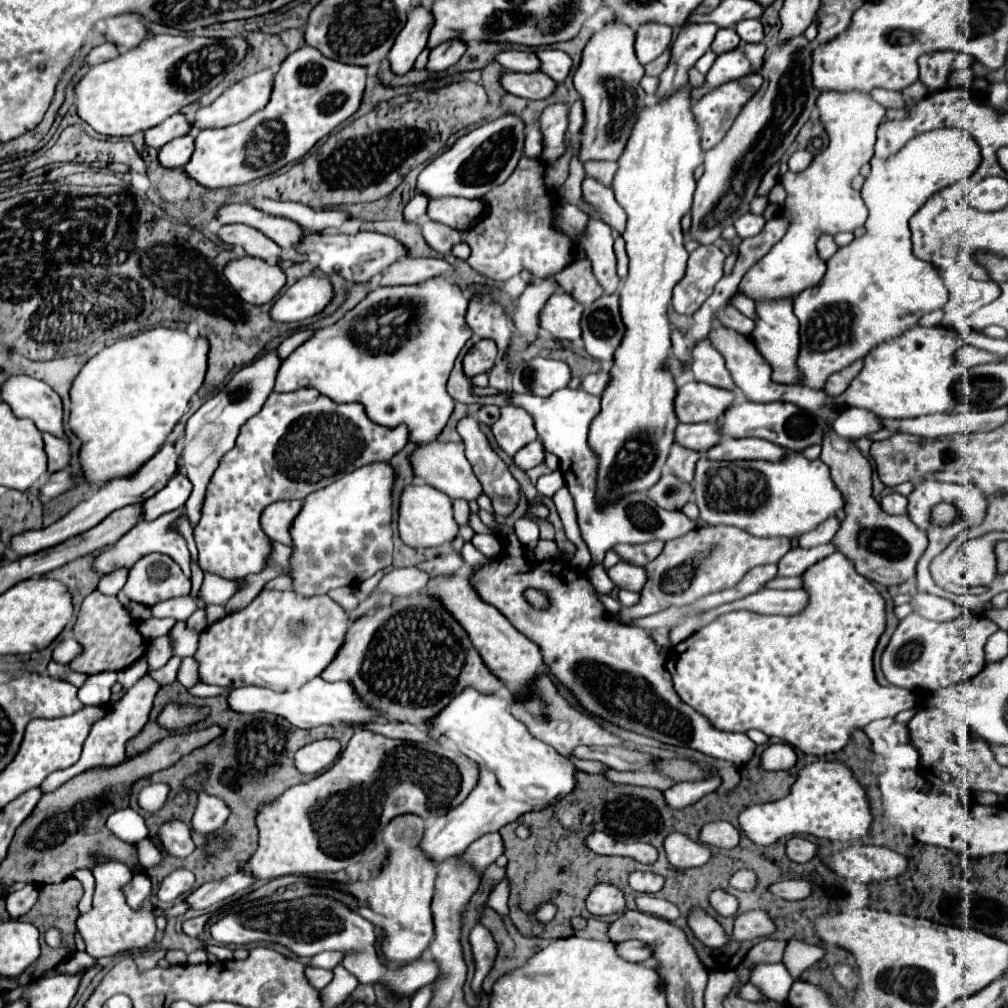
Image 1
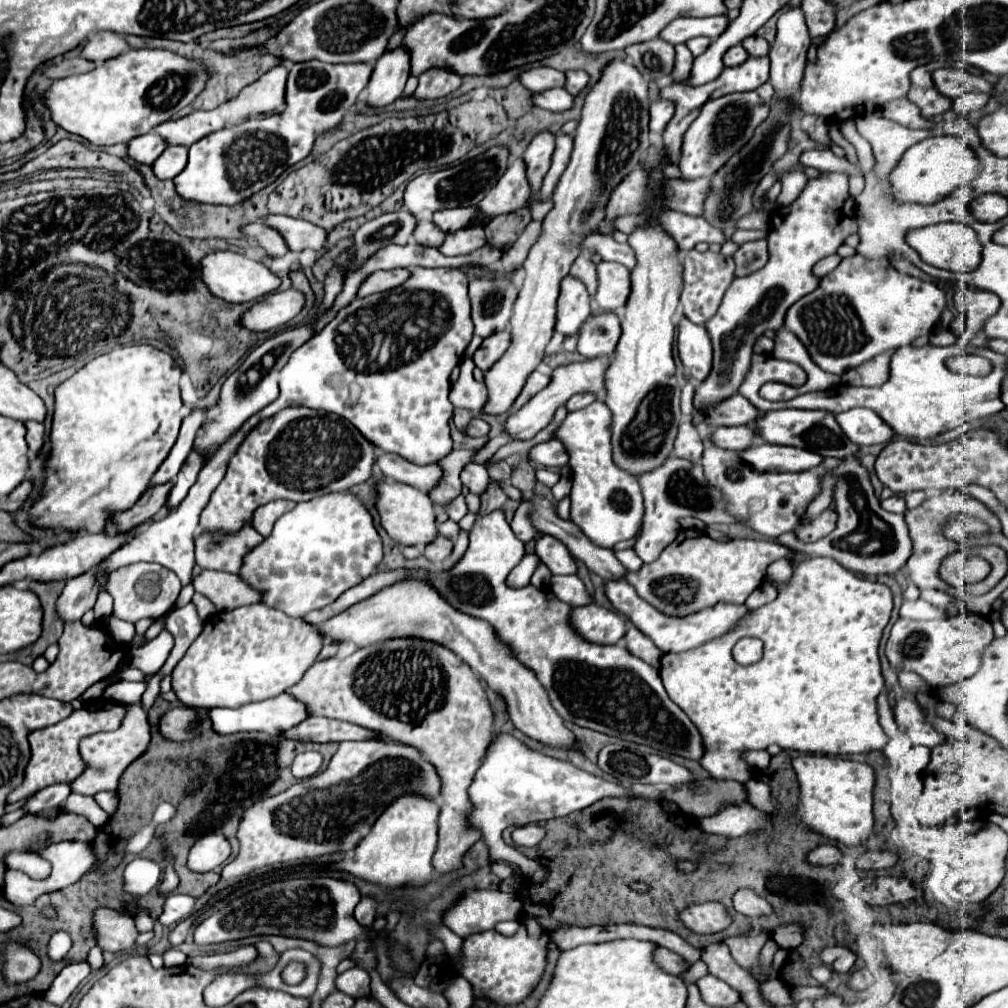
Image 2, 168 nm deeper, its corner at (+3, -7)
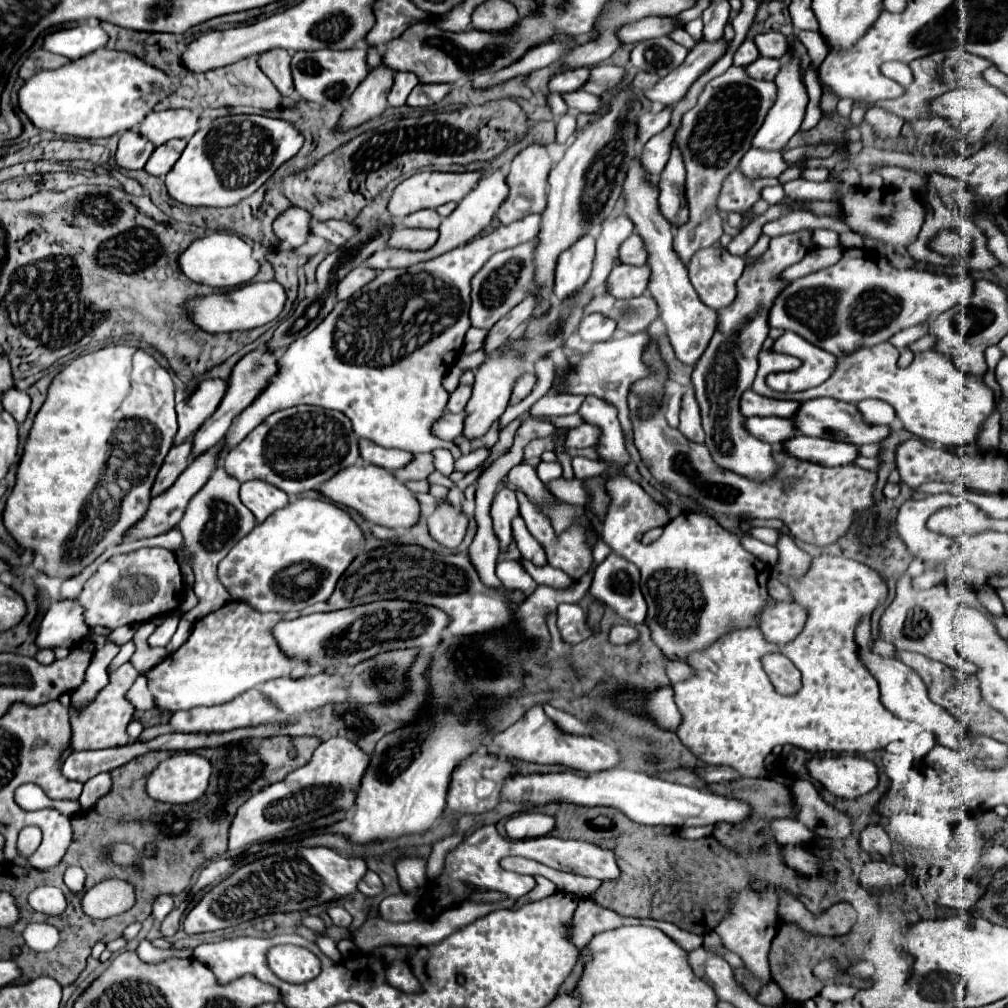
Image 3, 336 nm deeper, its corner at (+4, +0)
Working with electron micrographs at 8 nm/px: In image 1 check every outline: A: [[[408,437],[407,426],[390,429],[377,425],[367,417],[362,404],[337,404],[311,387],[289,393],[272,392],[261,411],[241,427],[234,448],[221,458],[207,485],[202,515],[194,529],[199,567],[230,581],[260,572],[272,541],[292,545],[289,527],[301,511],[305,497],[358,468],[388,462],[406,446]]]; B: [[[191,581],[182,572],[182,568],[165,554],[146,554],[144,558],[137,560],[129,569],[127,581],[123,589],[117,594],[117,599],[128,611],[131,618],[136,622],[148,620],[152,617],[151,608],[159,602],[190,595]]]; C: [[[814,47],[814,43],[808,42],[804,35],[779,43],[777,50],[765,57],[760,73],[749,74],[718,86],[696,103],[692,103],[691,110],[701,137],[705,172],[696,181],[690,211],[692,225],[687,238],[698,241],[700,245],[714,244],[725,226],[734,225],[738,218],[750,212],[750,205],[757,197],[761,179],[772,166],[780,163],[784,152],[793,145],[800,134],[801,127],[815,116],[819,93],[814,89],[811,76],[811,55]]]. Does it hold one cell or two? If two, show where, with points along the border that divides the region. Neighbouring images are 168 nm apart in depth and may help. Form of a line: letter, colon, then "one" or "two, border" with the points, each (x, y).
A: two, border (302, 501), (299, 498), (273, 501), (260, 513), (260, 527), (272, 540)
B: two, border (122, 590), (129, 598), (138, 603), (143, 603), (150, 608)
C: two, border (760, 72), (763, 79), (760, 88), (744, 104), (720, 142), (703, 154)

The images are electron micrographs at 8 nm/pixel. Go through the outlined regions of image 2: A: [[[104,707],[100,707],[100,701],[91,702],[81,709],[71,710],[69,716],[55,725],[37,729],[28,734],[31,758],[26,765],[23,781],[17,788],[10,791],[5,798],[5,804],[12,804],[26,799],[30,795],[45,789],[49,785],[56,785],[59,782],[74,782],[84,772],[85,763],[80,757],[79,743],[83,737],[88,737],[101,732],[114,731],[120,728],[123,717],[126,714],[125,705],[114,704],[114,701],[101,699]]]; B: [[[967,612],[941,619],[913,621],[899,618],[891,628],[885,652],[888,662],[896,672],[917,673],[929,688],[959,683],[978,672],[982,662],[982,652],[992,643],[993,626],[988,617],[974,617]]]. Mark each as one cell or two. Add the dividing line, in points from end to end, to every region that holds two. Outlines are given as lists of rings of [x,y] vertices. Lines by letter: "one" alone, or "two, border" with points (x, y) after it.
A: one
B: one

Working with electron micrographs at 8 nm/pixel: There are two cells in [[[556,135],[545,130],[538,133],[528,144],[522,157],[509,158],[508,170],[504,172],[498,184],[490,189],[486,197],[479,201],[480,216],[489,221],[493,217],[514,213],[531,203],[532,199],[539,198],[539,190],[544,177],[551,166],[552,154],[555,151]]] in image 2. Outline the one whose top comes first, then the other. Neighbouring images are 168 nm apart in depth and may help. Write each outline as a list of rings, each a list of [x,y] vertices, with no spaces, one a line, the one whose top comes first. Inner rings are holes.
[[[548,130],[538,133],[522,156],[527,167],[526,174],[532,189],[532,199],[539,198],[541,183],[551,166],[555,139],[556,135]]]
[[[523,157],[509,158],[508,170],[498,184],[479,201],[480,216],[489,221],[493,217],[514,213],[532,201],[532,189],[526,174]]]

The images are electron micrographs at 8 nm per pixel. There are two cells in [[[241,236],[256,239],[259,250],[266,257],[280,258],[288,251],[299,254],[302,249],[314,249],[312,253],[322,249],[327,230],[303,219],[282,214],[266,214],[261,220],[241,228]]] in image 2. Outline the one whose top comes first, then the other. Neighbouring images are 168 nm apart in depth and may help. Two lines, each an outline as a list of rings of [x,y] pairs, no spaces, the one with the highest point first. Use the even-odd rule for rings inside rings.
[[[266,214],[261,222],[270,229],[278,230],[291,252],[299,254],[302,249],[314,249],[312,253],[315,253],[325,245],[327,230],[303,219],[282,214]]]
[[[261,220],[246,224],[245,227],[241,228],[241,236],[256,239],[259,250],[262,250],[266,257],[284,257],[289,251],[285,239],[282,239],[281,234],[278,234],[278,230],[270,229]]]

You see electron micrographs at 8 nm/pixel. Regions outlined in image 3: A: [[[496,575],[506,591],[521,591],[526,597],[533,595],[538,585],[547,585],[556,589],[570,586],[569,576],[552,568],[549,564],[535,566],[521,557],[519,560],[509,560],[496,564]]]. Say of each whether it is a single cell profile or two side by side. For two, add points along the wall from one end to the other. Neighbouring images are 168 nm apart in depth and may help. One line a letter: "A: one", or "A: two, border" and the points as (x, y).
A: two, border (519, 560), (521, 566), (538, 584)

